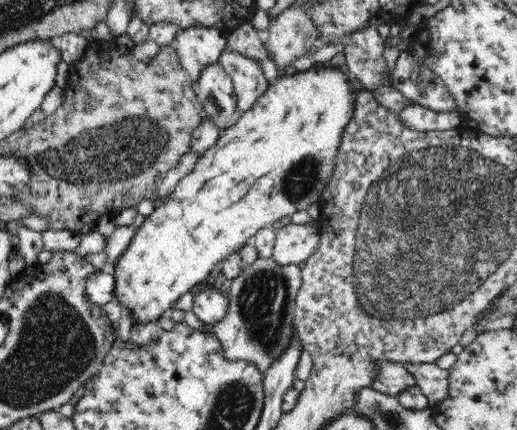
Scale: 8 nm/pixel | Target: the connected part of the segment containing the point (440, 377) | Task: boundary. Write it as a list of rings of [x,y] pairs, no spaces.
[[[402,363],[414,376],[431,407],[441,403],[448,395],[449,370],[440,368],[436,363]]]

